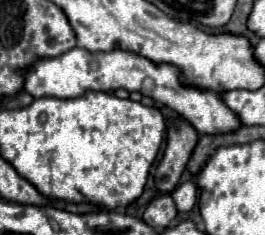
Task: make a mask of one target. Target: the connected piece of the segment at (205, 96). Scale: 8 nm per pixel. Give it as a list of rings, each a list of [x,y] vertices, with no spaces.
[[[74,47],[70,51],[66,51],[60,57],[54,59],[40,59],[34,63],[34,67],[24,75],[26,83],[24,89],[34,95],[34,97],[58,97],[58,99],[72,99],[72,97],[80,97],[86,91],[116,91],[116,89],[126,89],[126,91],[140,91],[142,95],[148,95],[152,99],[160,99],[164,105],[168,105],[170,109],[178,111],[186,121],[190,121],[198,133],[206,133],[206,135],[226,135],[228,131],[236,131],[242,127],[240,119],[236,119],[236,115],[232,115],[232,111],[228,111],[228,107],[224,107],[224,103],[220,103],[220,95],[214,91],[200,91],[194,87],[184,87],[180,83],[180,71],[174,65],[154,65],[148,59],[130,53],[130,51],[110,51],[110,53],[90,53],[82,47]]]

